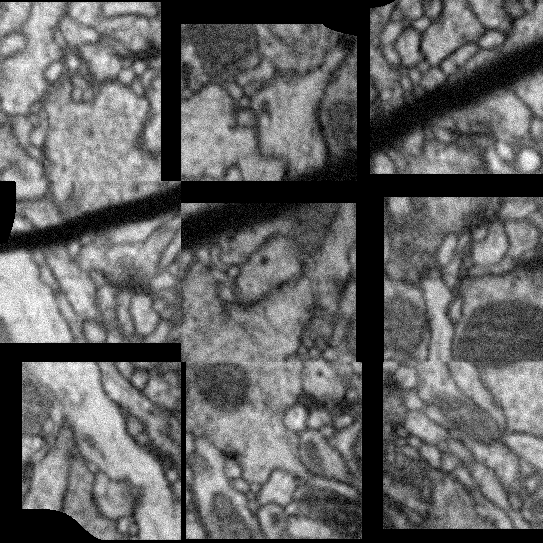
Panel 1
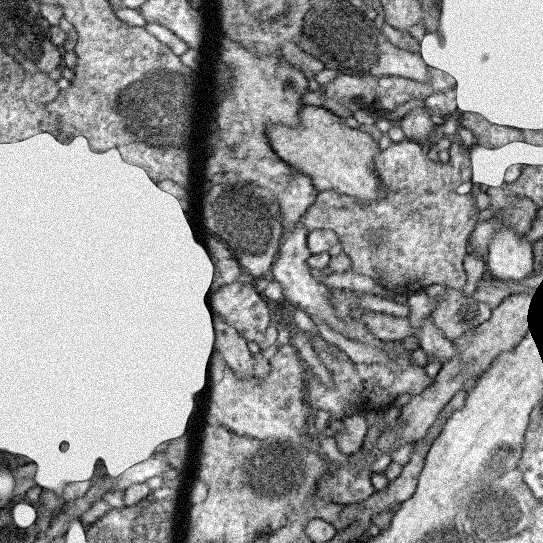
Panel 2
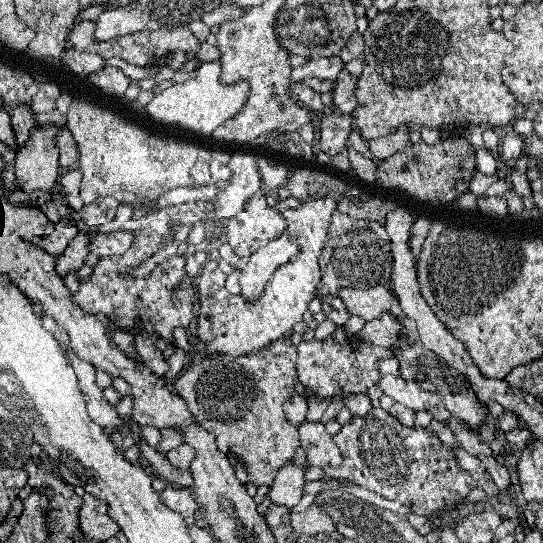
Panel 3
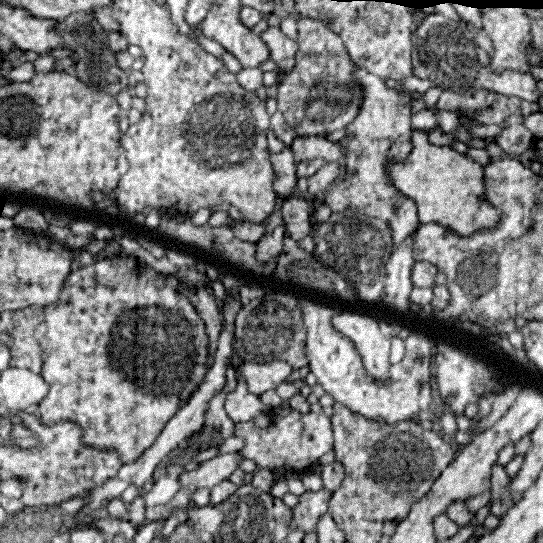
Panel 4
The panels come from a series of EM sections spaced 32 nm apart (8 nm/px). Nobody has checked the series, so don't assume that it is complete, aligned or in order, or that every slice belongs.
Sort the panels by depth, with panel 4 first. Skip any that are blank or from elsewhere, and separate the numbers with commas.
4, 3, 2, 1

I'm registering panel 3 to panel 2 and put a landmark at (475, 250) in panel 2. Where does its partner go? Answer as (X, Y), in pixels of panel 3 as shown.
(70, 159)

